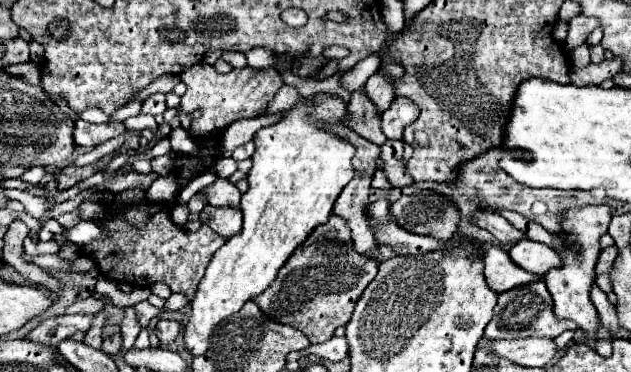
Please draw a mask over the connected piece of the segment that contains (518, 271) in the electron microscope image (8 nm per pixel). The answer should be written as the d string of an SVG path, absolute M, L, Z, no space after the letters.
M482 246L480 258L484 260L484 278L494 292L506 292L510 288L538 280L538 276L530 276L530 272L510 264L510 258L498 246Z

